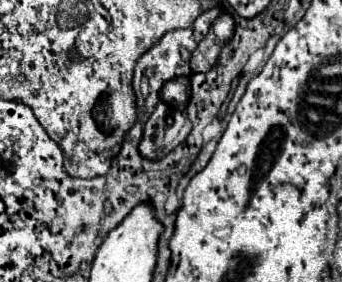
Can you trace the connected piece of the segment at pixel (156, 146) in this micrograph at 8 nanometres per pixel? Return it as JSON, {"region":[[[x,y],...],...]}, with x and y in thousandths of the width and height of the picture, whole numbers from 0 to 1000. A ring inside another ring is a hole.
{"region":[[[465,365],[453,379],[447,408],[424,436],[418,500],[406,514],[412,550],[424,550],[436,564],[471,564],[500,528],[512,528],[523,507],[535,507],[541,486],[558,472],[558,436],[547,422],[529,436],[523,457],[500,450],[488,429],[494,401],[500,401],[500,372],[488,372],[488,365]]]}

